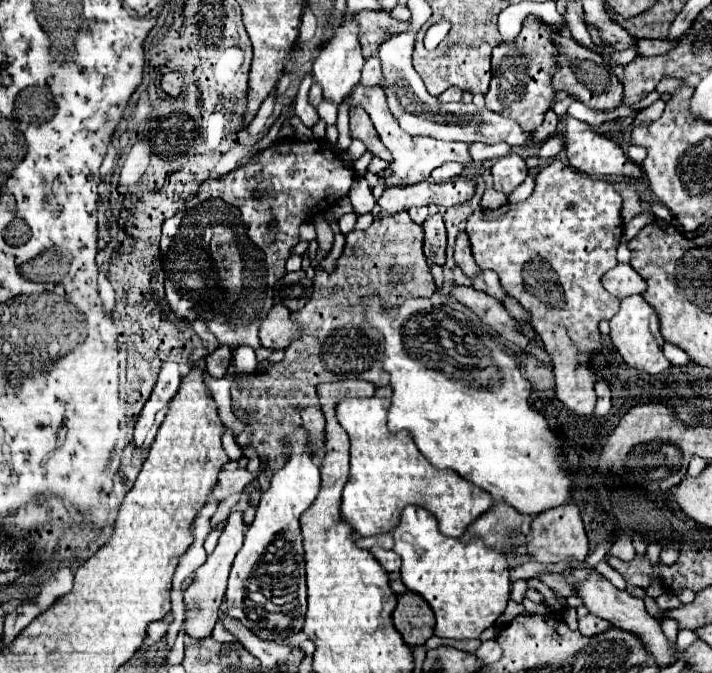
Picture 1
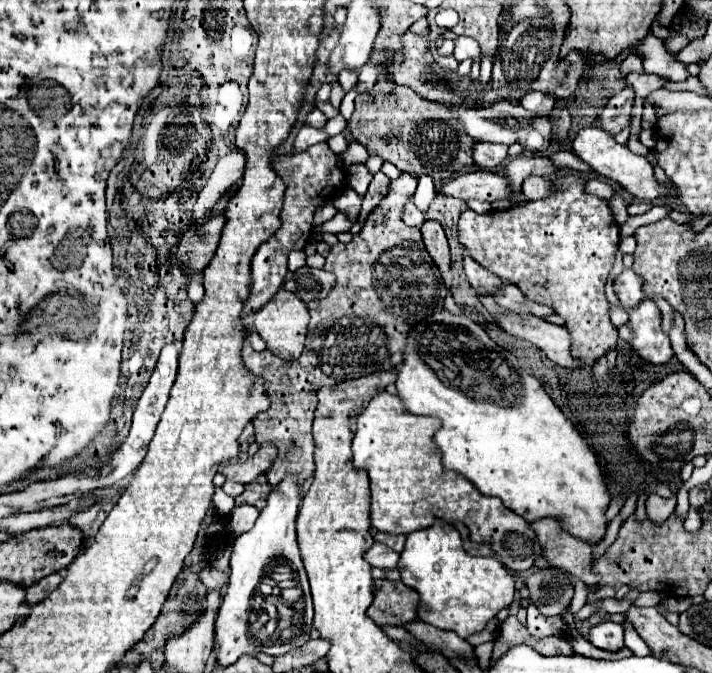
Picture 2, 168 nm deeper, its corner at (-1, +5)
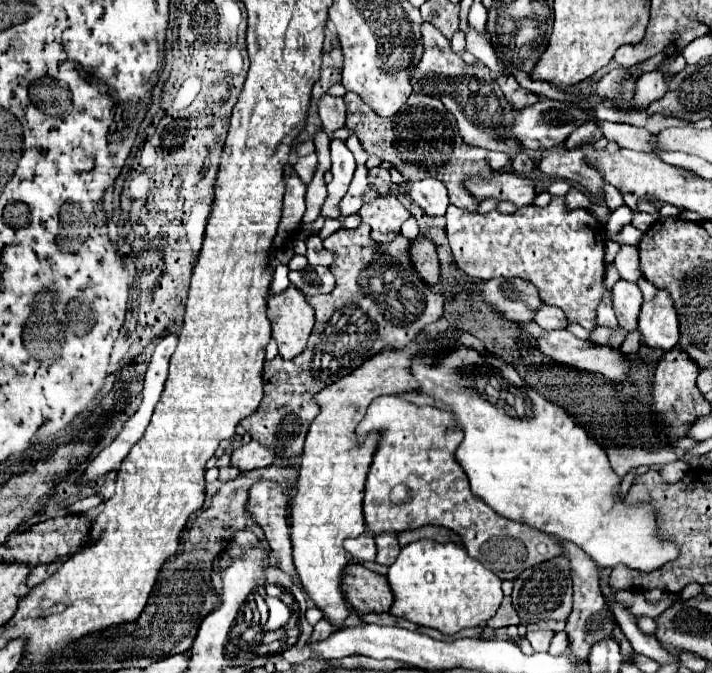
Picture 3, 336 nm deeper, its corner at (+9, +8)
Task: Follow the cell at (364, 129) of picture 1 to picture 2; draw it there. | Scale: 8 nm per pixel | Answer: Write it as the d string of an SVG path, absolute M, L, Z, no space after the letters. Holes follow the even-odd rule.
M395 84L393 92L387 96L357 94L355 110L347 122L347 128L351 130L353 138L367 148L369 154L393 162L401 172L411 172L415 176L429 174L435 182L451 178L467 164L473 164L471 146L475 140L463 132L459 122L449 114L449 108L441 104L429 104L409 86ZM393 128L403 128L405 132L395 138L391 136Z

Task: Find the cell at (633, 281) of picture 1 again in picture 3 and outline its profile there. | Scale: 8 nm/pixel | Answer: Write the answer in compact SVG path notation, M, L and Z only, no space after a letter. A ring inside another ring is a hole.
M617 281L613 285L613 309L623 329L627 331L637 329L637 315L641 311L641 303L643 303L643 295L637 283Z

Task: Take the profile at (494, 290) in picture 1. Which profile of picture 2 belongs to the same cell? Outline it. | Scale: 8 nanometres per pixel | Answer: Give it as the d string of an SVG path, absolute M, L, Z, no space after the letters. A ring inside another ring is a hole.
M503 284L503 290L499 290L499 294L493 294L493 298L505 310L515 310L519 314L529 314L529 316L539 316L539 318L553 314L549 306L527 300L515 284Z

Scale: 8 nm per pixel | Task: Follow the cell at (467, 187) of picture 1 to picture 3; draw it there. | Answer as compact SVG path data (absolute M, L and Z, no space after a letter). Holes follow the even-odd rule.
M493 173L489 179L469 177L465 187L477 199L497 199L511 201L517 207L531 205L535 199L535 181L531 177L515 175L515 173Z

